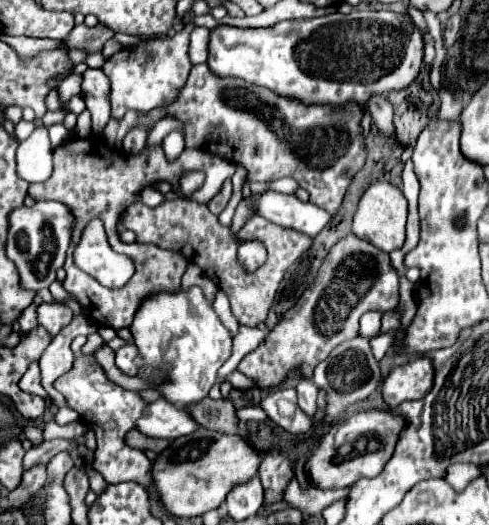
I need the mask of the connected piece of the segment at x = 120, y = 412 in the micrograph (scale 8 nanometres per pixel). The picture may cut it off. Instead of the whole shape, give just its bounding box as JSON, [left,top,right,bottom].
[55,354,151,488]

